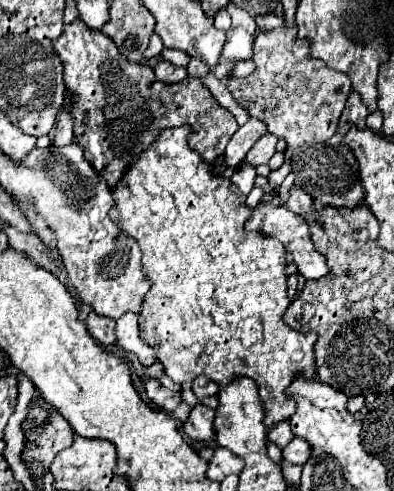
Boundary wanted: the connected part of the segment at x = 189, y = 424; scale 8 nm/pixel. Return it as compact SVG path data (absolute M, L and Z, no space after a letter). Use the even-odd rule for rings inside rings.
M196 404L188 420L184 422L184 432L194 440L214 440L212 420L214 420L214 410L204 404Z

